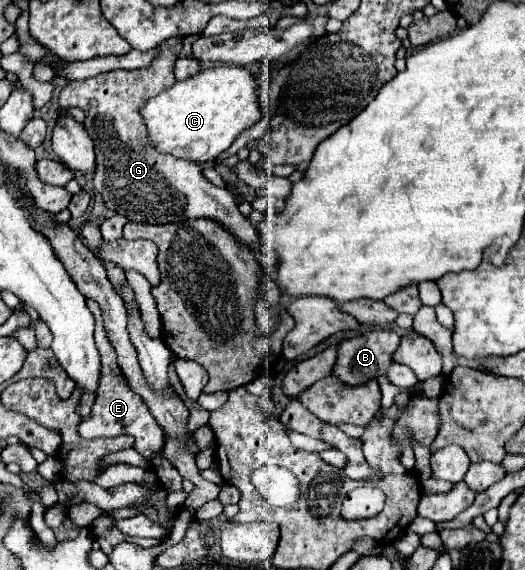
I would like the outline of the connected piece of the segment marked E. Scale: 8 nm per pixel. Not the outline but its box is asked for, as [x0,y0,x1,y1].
[78,298,164,460]

